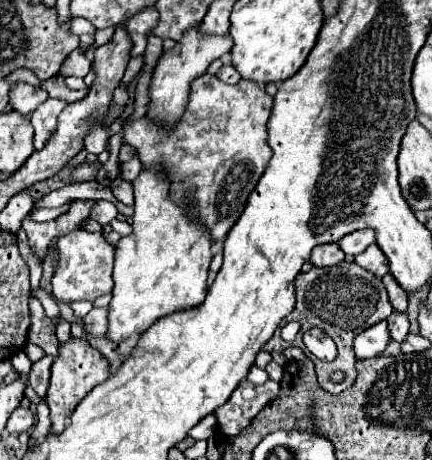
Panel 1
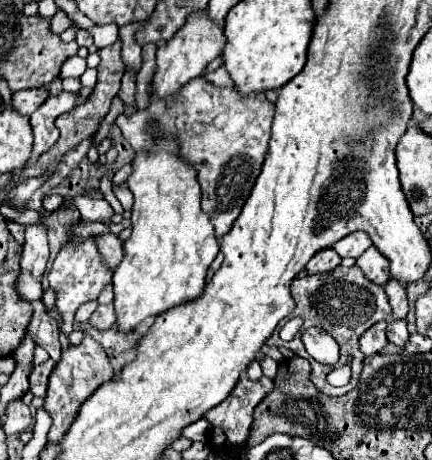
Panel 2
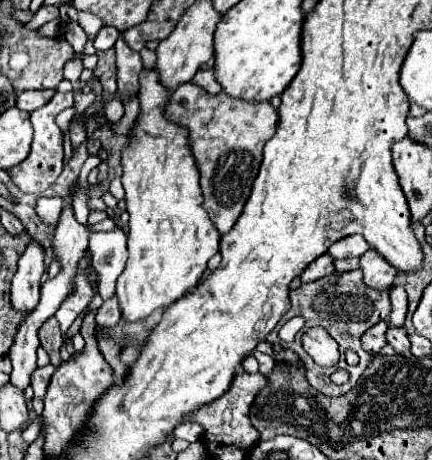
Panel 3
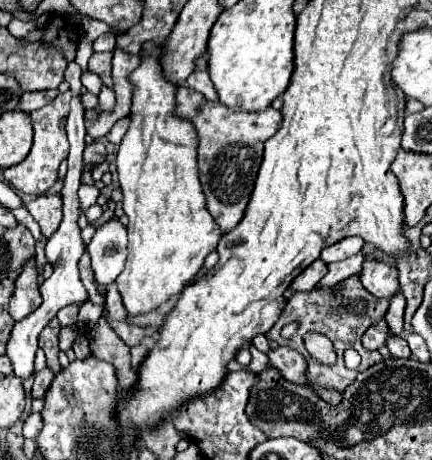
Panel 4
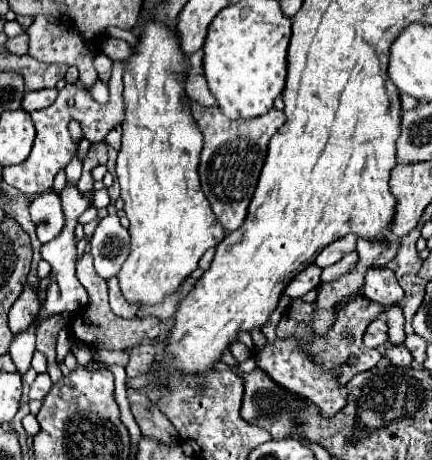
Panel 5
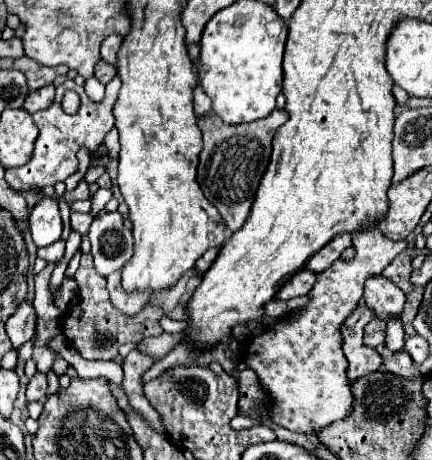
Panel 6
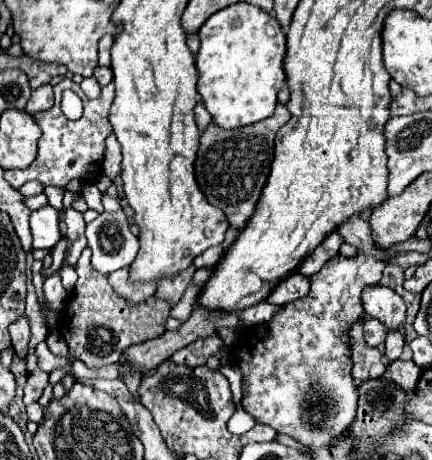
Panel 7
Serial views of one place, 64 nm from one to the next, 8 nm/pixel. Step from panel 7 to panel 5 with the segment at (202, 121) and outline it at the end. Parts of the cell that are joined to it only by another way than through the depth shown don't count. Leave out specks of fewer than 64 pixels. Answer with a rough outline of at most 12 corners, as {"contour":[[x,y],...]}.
{"contour":[[204,74],[186,78],[186,94],[202,106],[214,106],[216,98]]}

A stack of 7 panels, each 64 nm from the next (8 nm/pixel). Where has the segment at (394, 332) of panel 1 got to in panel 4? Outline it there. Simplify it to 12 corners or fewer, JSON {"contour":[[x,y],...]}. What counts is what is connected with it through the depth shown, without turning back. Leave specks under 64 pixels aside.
{"contour":[[390,336],[386,346],[392,356],[408,358],[408,342],[400,336]]}

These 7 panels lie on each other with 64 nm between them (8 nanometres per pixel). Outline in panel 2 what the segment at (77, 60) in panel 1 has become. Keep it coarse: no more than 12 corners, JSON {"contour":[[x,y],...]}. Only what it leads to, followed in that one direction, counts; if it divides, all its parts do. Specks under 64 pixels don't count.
{"contour":[[72,56],[62,64],[61,78],[80,78],[86,58]]}

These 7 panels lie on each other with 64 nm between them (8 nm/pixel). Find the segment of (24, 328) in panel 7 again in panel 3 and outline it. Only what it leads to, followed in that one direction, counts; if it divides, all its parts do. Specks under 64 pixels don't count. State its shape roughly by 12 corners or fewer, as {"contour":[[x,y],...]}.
{"contour":[[32,238],[12,278],[12,304],[20,312],[39,302],[46,272],[44,246]]}

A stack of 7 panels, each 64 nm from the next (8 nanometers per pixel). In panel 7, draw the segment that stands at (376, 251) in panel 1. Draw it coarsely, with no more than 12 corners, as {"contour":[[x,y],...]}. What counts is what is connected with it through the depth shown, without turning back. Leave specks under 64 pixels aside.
{"contour":[[368,286],[364,312],[388,330],[402,328],[406,302],[392,288]]}

